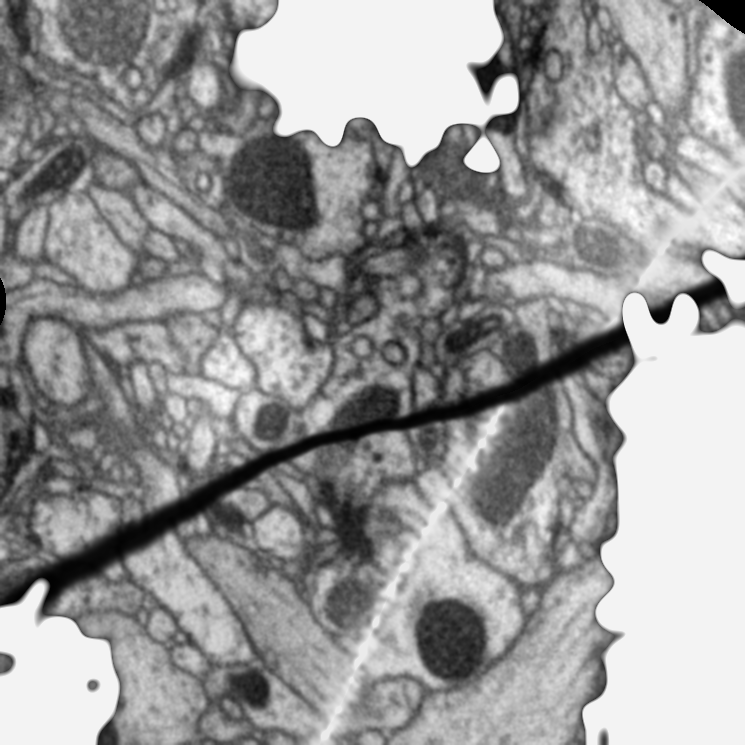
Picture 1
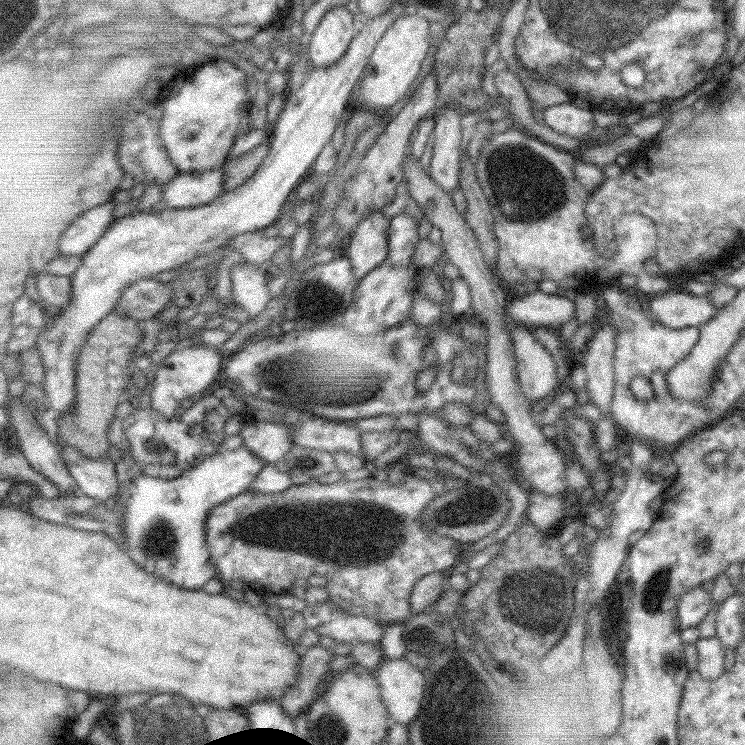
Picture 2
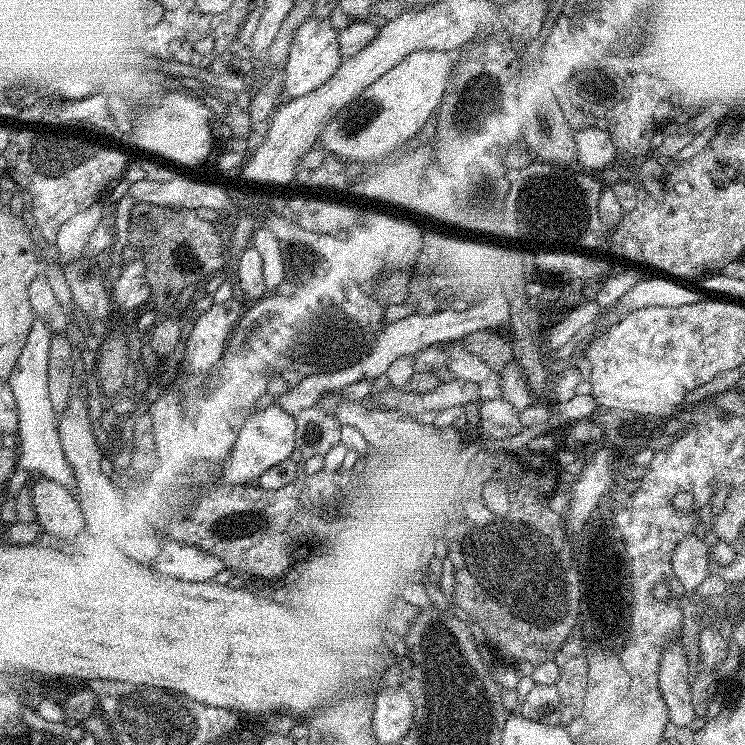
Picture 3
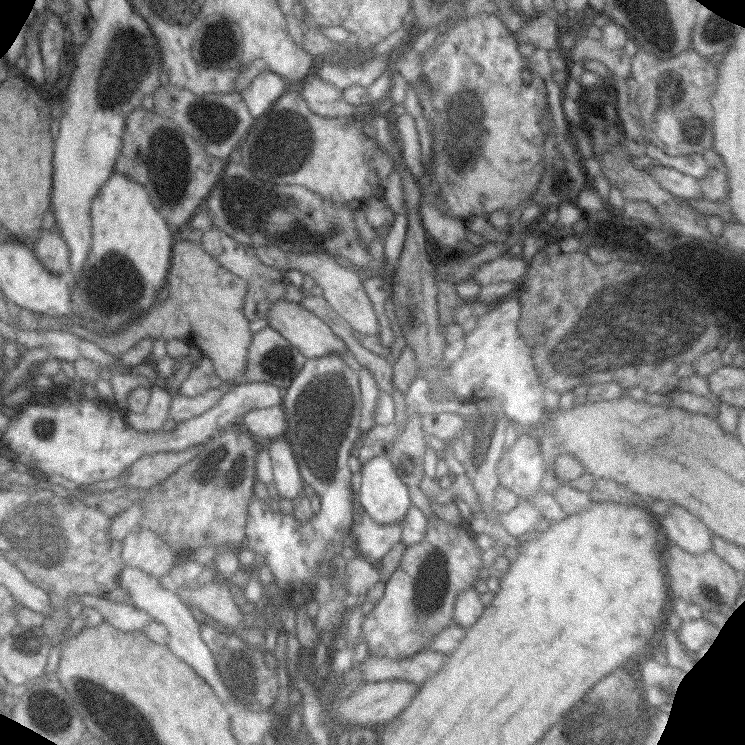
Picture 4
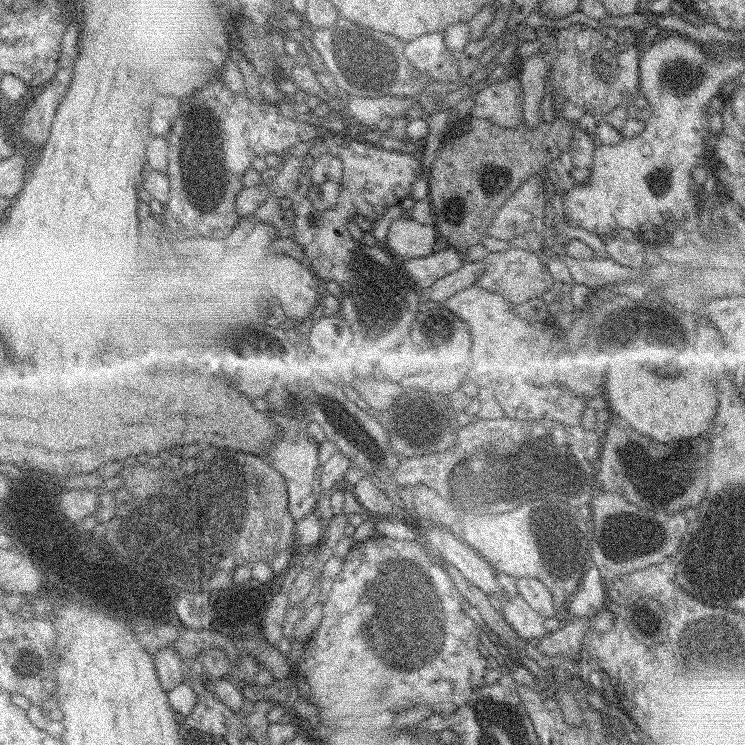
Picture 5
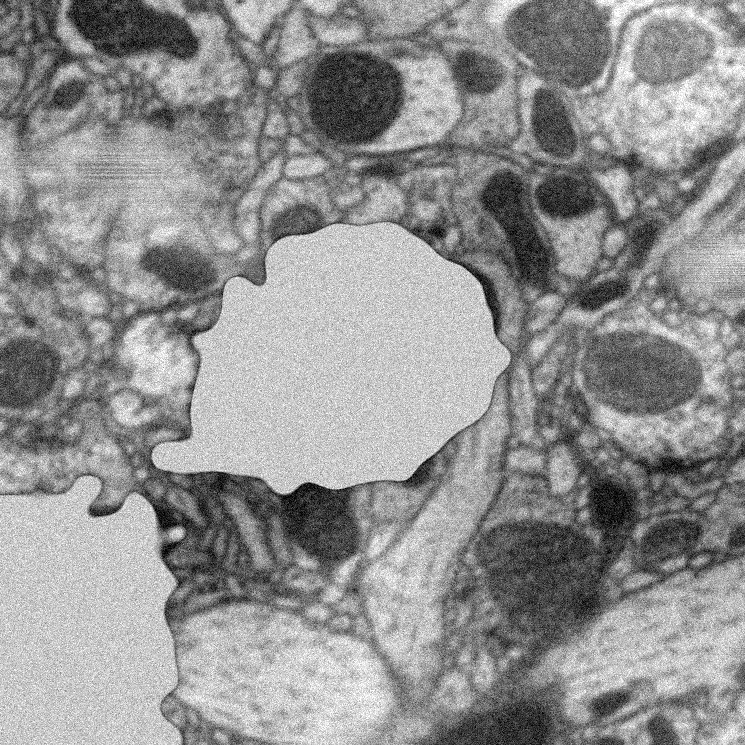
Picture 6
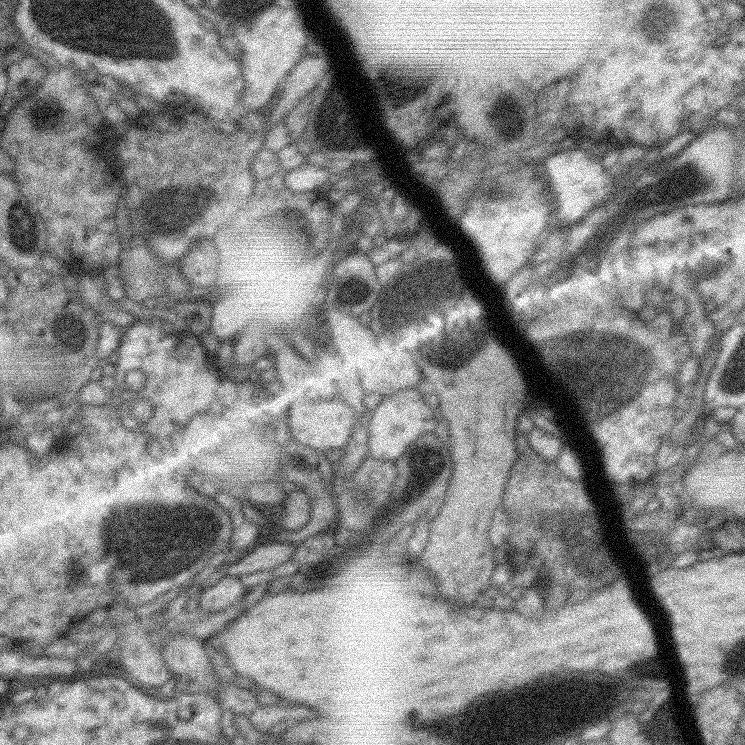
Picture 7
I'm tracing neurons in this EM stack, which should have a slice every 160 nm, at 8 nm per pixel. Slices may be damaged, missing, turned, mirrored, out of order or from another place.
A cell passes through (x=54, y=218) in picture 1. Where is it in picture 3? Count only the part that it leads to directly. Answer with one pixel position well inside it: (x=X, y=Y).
(x=395, y=107)

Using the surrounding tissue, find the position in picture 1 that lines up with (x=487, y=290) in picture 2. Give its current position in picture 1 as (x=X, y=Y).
(x=351, y=279)

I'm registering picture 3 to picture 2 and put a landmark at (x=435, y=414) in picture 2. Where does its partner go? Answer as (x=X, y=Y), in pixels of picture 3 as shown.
(x=420, y=382)

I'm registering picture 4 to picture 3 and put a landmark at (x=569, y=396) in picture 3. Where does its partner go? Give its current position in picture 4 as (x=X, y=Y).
(x=505, y=227)

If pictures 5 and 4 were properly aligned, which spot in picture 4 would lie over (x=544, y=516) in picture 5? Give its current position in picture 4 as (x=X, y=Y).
(x=274, y=164)

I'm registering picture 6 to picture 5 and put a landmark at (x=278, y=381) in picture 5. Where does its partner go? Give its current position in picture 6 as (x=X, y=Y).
(x=392, y=487)

